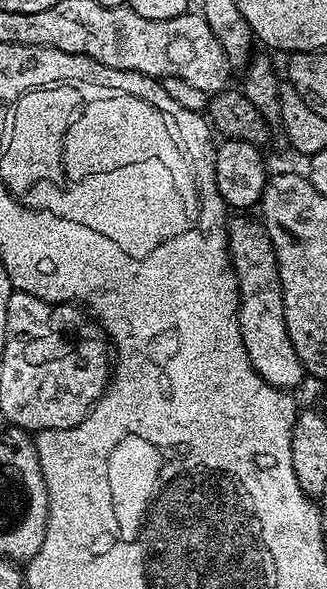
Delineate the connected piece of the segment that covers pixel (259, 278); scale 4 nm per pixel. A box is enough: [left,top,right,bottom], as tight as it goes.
[228,215,306,390]

